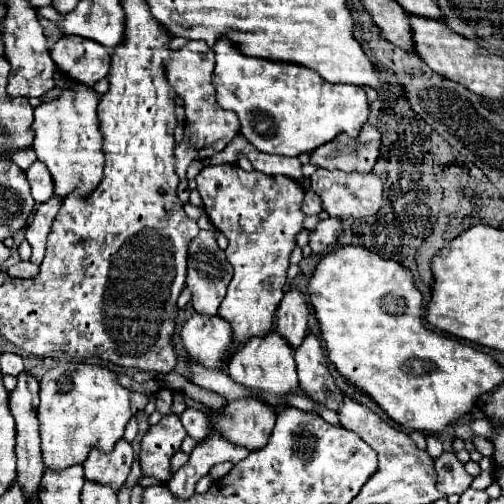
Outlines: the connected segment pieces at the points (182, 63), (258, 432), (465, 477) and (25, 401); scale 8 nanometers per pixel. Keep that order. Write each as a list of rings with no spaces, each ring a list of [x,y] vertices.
[[[192,40],[184,48],[176,50],[170,64],[166,66],[168,84],[184,100],[184,110],[186,110],[184,140],[182,144],[176,146],[176,174],[180,180],[186,180],[186,168],[192,160],[206,158],[208,156],[206,152],[220,152],[240,132],[238,116],[234,116],[234,112],[230,110],[220,108],[216,100],[216,90],[212,86],[212,70],[214,70],[214,52],[212,48],[208,48],[206,42],[198,40]]]
[[[254,396],[238,402],[228,402],[224,414],[216,414],[216,426],[220,432],[230,442],[240,444],[248,450],[266,446],[274,422],[274,408]]]
[[[442,452],[434,460],[434,468],[436,468],[436,474],[438,474],[436,486],[446,496],[462,494],[464,490],[468,490],[472,476],[464,470],[464,464],[456,458],[454,452]]]
[[[20,372],[16,376],[18,384],[14,388],[14,392],[10,392],[10,410],[12,416],[16,420],[16,456],[18,456],[18,480],[26,492],[26,498],[32,496],[34,492],[38,492],[40,486],[40,478],[44,472],[44,462],[42,462],[42,454],[40,454],[40,434],[38,434],[38,416],[36,416],[36,408],[38,408],[38,388],[40,382],[36,376],[32,376],[30,372]]]

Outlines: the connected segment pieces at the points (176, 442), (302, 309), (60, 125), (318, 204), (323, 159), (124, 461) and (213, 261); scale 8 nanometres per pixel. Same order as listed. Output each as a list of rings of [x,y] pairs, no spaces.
[[[176,414],[164,416],[156,426],[150,426],[146,436],[142,438],[140,465],[143,475],[166,484],[172,477],[170,460],[174,452],[180,450],[184,436],[186,430],[182,428],[182,422]]]
[[[296,288],[288,290],[276,310],[276,328],[292,348],[298,348],[308,332],[308,314],[306,294]]]
[[[58,70],[58,74],[68,86],[60,88],[58,98],[34,108],[34,150],[38,160],[46,164],[54,178],[54,194],[64,198],[72,190],[78,190],[80,196],[86,196],[100,182],[104,166],[102,132],[98,124],[98,94],[90,86],[70,80],[70,76],[62,70]]]
[[[306,190],[306,198],[302,202],[304,214],[320,214],[322,212],[322,198],[314,190]]]
[[[364,124],[356,138],[338,134],[334,140],[318,146],[310,154],[310,162],[326,170],[370,172],[380,154],[380,132],[372,124]]]
[[[120,438],[114,444],[112,452],[102,452],[100,448],[90,450],[90,456],[84,462],[84,476],[86,480],[108,484],[120,490],[120,486],[126,482],[132,462],[134,462],[134,450],[128,440]]]
[[[200,230],[196,238],[188,244],[188,276],[186,276],[186,288],[192,292],[192,306],[200,314],[216,314],[218,304],[226,296],[226,288],[232,280],[232,268],[226,260],[224,250],[218,248],[216,238],[212,230]]]

